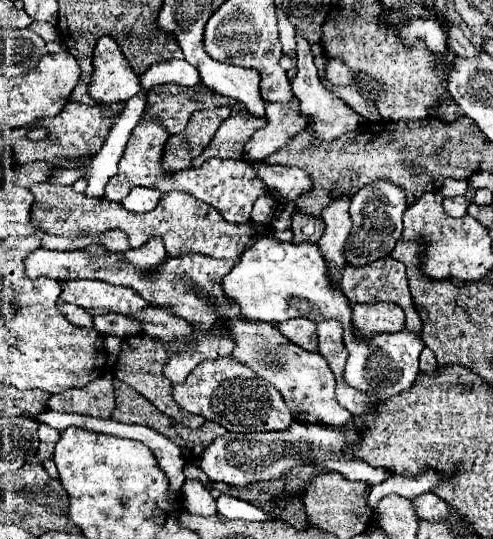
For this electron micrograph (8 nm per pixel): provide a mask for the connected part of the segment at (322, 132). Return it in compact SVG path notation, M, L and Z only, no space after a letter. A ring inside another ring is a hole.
M295 32L295 40L297 40L297 74L291 80L291 88L293 94L301 100L301 112L309 118L307 126L321 138L321 140L335 140L347 132L353 132L355 128L359 128L365 118L361 118L355 110L351 110L341 98L337 98L335 94L331 94L317 76L317 68L313 64L313 54L311 54L311 46L305 40L305 36L301 36L301 32Z

